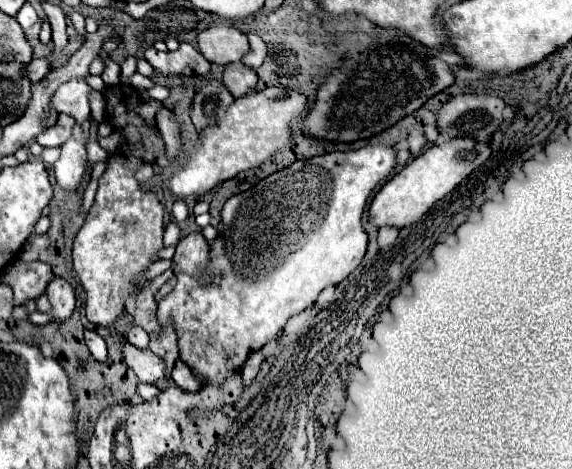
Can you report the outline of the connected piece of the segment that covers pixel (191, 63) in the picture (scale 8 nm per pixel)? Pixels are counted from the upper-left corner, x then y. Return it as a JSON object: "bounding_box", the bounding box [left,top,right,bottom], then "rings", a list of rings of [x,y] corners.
{"bounding_box":[145,44,211,76],"rings":[[[181,44],[175,52],[159,52],[149,48],[145,60],[163,74],[183,74],[183,76],[207,76],[211,64],[191,46]]]}

